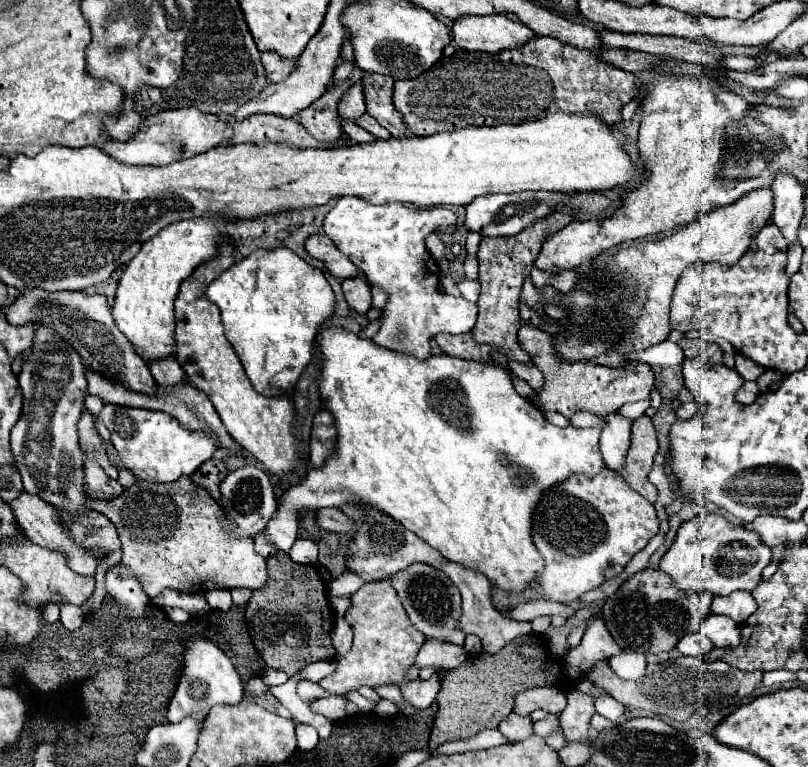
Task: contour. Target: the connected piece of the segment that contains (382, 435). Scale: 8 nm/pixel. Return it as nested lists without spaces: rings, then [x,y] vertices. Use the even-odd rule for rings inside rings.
[[[342,326],[322,328],[320,336],[318,336],[318,350],[320,350],[318,392],[320,392],[320,398],[322,398],[326,410],[334,416],[334,424],[338,428],[338,440],[336,440],[336,446],[332,450],[332,456],[326,460],[324,466],[310,470],[302,484],[298,484],[298,486],[284,492],[282,506],[278,506],[274,518],[266,526],[270,542],[274,542],[278,546],[278,550],[290,552],[290,548],[296,542],[298,514],[304,508],[316,508],[316,510],[318,508],[330,508],[330,506],[340,508],[342,504],[374,506],[380,512],[388,514],[390,518],[398,520],[404,528],[408,528],[416,536],[420,536],[424,542],[428,542],[432,548],[436,548],[446,560],[460,562],[466,568],[480,570],[482,574],[488,576],[488,580],[492,584],[498,584],[504,590],[520,592],[520,590],[528,588],[536,580],[538,572],[542,570],[542,556],[538,554],[538,550],[534,550],[534,544],[532,544],[532,538],[530,538],[530,528],[532,528],[530,518],[532,518],[534,506],[536,506],[540,494],[546,488],[566,480],[566,476],[570,476],[572,472],[586,472],[588,476],[594,476],[594,474],[600,472],[600,468],[604,466],[604,460],[602,460],[602,454],[598,450],[598,438],[600,438],[600,432],[602,432],[606,422],[602,420],[594,428],[574,428],[574,426],[558,428],[558,426],[548,424],[542,418],[542,412],[534,404],[524,400],[514,390],[510,372],[506,372],[502,366],[482,364],[482,362],[468,362],[468,360],[460,360],[460,358],[454,358],[454,356],[446,356],[446,354],[430,356],[426,360],[418,360],[418,358],[414,358],[410,354],[404,354],[404,352],[394,352],[394,350],[388,350],[388,348],[380,348],[370,338],[360,338],[358,334],[352,334],[352,332],[344,330]]]

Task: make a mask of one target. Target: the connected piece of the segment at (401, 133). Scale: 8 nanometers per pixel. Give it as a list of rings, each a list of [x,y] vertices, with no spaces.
[[[368,74],[362,78],[364,82],[364,96],[366,96],[366,112],[374,116],[394,138],[402,140],[406,136],[406,124],[402,114],[394,108],[392,102],[392,86],[394,80],[390,76]]]

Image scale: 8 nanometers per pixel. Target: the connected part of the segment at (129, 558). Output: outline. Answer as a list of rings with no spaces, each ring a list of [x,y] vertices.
[[[188,476],[178,478],[176,482],[156,484],[138,480],[134,486],[124,490],[120,496],[112,500],[86,500],[92,510],[102,512],[114,522],[120,542],[122,542],[122,564],[134,574],[140,582],[142,590],[148,598],[160,596],[164,590],[172,588],[188,594],[206,594],[210,590],[232,590],[232,588],[248,588],[258,590],[268,582],[268,566],[266,558],[254,552],[254,540],[250,536],[232,536],[228,524],[222,522],[224,514],[212,496],[194,486]]]

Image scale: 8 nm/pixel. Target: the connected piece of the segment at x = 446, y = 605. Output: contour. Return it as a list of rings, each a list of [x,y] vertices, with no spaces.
[[[416,562],[390,576],[392,588],[398,592],[398,598],[408,612],[412,624],[422,630],[430,640],[448,640],[456,646],[464,646],[464,634],[458,630],[456,622],[460,616],[460,592],[454,582],[438,568]]]

